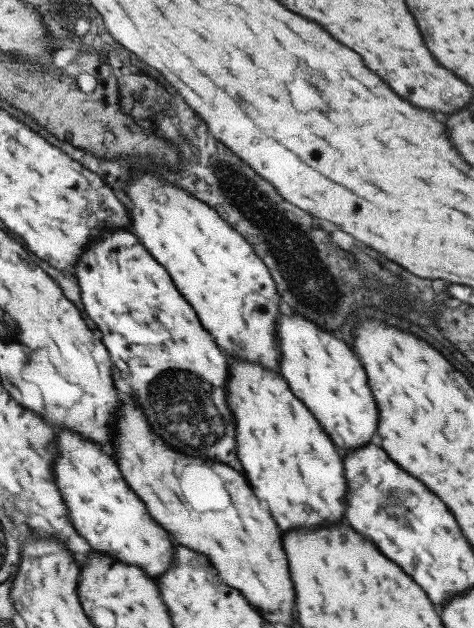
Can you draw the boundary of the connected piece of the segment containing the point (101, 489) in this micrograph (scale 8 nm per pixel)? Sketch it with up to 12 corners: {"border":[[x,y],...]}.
{"border":[[56,428],[55,477],[96,550],[158,577],[169,532],[94,440]]}

